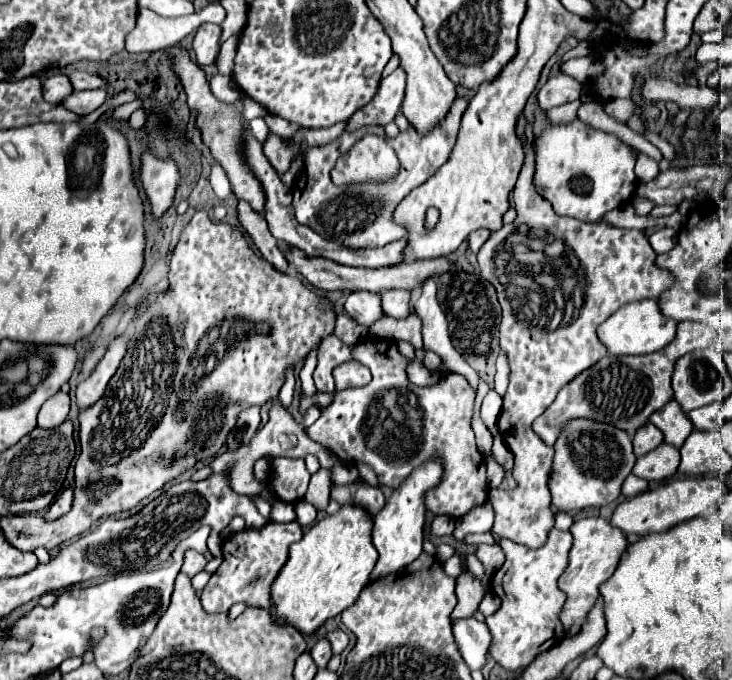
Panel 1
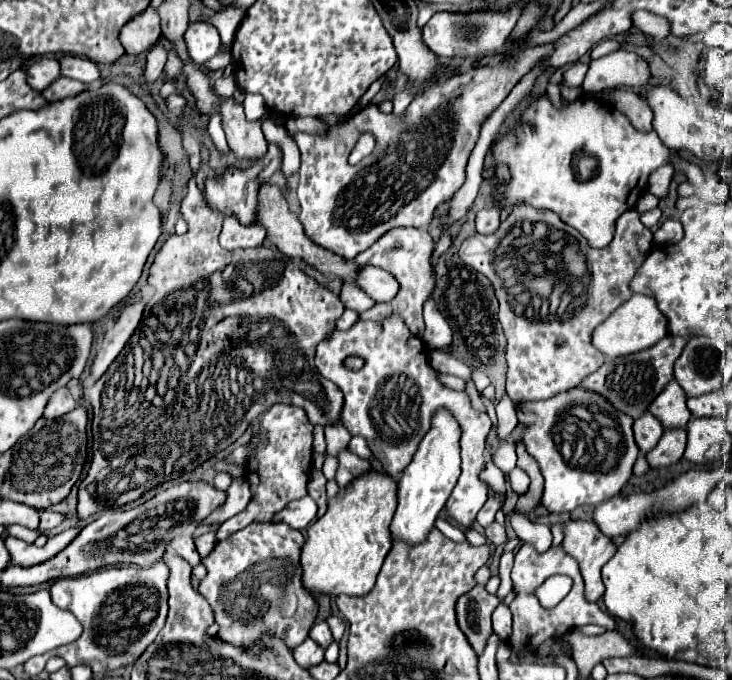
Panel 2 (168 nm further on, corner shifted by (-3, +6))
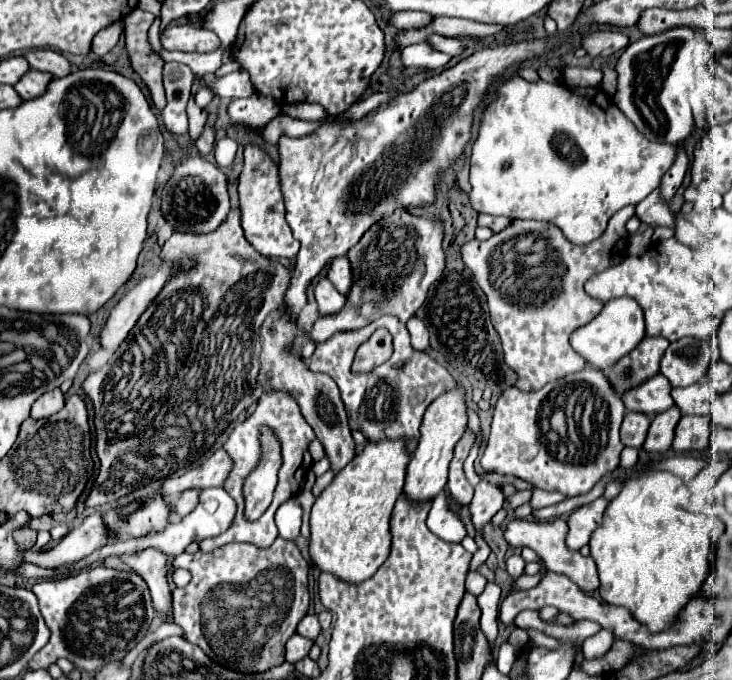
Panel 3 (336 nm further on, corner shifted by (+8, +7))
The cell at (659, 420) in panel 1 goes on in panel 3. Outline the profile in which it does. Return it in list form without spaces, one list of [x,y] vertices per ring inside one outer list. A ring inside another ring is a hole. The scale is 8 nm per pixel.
[[[658,373],[650,377],[648,381],[644,381],[642,385],[622,393],[620,399],[626,411],[638,411],[638,413],[646,413],[654,417],[656,413],[662,413],[674,405],[670,391],[672,391],[672,385],[662,373]]]

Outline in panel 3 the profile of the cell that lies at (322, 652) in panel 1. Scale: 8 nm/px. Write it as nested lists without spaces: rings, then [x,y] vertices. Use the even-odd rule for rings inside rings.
[[[306,615],[306,617],[298,623],[298,633],[300,633],[302,637],[316,639],[316,637],[318,637],[318,633],[320,633],[318,617],[316,617],[316,615]]]

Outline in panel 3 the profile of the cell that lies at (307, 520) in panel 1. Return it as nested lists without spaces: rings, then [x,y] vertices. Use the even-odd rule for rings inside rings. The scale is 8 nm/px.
[[[292,499],[280,505],[280,509],[276,511],[276,525],[280,529],[282,539],[294,541],[298,537],[300,527],[302,527],[302,507],[298,499]]]

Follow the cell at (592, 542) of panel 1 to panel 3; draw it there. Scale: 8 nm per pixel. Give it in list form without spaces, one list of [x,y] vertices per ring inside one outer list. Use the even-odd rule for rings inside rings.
[[[514,519],[508,523],[506,531],[504,531],[504,539],[508,541],[510,547],[514,549],[522,549],[522,547],[530,547],[532,551],[536,551],[542,559],[544,559],[544,569],[546,571],[556,571],[566,575],[570,581],[574,581],[582,591],[596,591],[600,587],[600,579],[598,579],[598,569],[594,559],[588,555],[584,557],[582,553],[572,553],[570,549],[566,549],[564,545],[564,533],[568,533],[568,525],[564,519],[554,519],[554,521],[526,521],[526,519]]]

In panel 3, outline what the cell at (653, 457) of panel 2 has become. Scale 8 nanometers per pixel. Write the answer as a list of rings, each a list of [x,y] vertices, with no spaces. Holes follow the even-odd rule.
[[[674,405],[662,413],[658,413],[650,425],[648,437],[644,441],[644,449],[650,453],[664,453],[670,449],[672,439],[674,439],[674,429],[680,421],[682,413],[680,409]]]

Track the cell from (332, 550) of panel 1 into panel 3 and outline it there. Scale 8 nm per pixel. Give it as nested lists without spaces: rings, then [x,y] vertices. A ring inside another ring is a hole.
[[[384,439],[378,443],[366,443],[366,447],[334,477],[334,481],[320,493],[312,507],[310,515],[310,557],[314,565],[320,571],[332,571],[342,581],[362,583],[370,579],[378,567],[388,559],[390,555],[390,517],[396,499],[402,495],[404,479],[406,479],[406,467],[412,459],[412,453],[406,449],[404,439]]]

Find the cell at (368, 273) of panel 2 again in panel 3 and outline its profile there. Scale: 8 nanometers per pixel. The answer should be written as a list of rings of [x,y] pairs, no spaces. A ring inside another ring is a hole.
[[[336,257],[336,261],[330,263],[326,277],[330,279],[330,283],[332,283],[342,295],[346,295],[346,293],[348,293],[348,285],[352,285],[352,271],[350,271],[348,259],[346,259],[346,257]]]

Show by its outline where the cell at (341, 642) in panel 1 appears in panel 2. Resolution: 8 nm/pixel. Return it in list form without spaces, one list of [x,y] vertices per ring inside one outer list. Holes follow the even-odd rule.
[[[331,616],[331,618],[327,618],[327,624],[329,624],[329,628],[331,628],[331,634],[333,634],[335,642],[339,642],[339,640],[343,638],[343,632],[345,632],[343,620],[337,618],[337,616]]]

